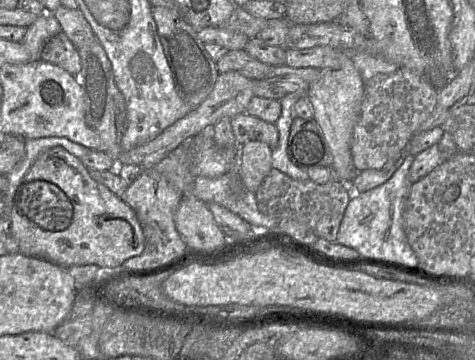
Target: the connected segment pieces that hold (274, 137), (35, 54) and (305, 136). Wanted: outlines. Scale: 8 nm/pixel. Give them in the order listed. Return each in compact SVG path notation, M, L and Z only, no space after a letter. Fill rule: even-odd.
M247 113L232 117L230 123L240 146L251 141L260 141L274 149L278 144L279 133L275 124L265 122Z
M45 13L28 27L26 36L21 41L29 52L31 62L41 60L44 45L49 39L63 32L59 22L49 13Z
M295 118L288 139L291 161L304 171L313 168L330 168L332 158L325 138L312 120Z

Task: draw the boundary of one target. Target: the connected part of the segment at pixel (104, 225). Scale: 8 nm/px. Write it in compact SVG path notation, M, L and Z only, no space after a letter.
M53 147L41 153L23 177L19 188L15 192L11 209L7 215L7 229L18 243L19 253L26 256L43 258L61 266L92 264L100 267L120 267L129 258L140 255L145 246L143 229L135 211L122 198L117 197L104 185L95 181L90 176L89 169L82 161L62 147Z

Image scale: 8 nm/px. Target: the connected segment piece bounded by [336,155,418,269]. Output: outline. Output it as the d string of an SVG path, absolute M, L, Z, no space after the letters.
M408 155L400 159L397 170L384 184L350 198L336 242L355 249L359 254L357 258L396 264L410 269L415 269L415 265L418 265L418 257L408 243L403 229L403 208L411 187L409 170L414 157Z

